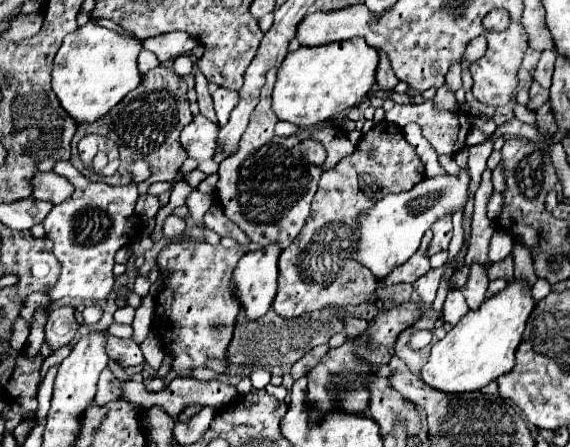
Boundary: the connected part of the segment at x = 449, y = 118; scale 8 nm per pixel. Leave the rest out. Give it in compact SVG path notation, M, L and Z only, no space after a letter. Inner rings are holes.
M423 101L421 105L395 105L387 113L387 121L399 127L417 123L437 155L449 157L463 149L465 137L471 129L471 121L465 111L441 111L435 109L433 101Z

